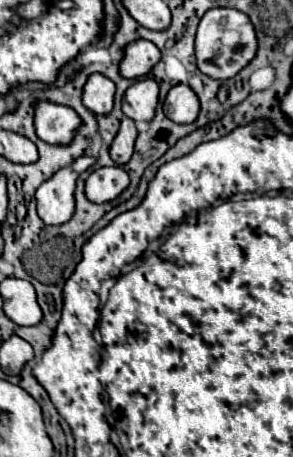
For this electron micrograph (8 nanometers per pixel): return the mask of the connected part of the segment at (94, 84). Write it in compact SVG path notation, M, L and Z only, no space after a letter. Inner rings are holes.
M94 73L86 81L82 101L96 115L108 115L114 107L114 95L116 95L116 85L108 77Z

